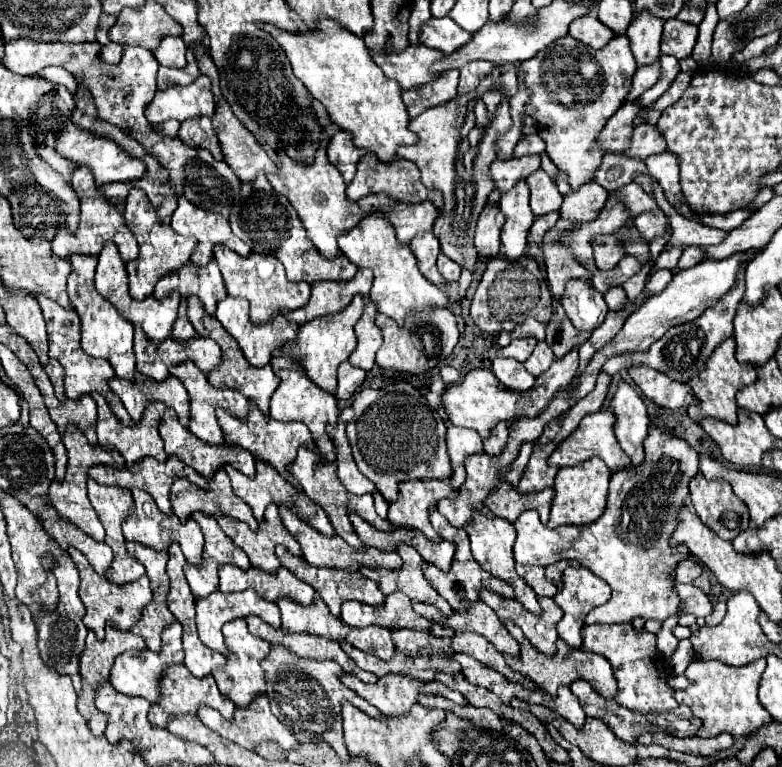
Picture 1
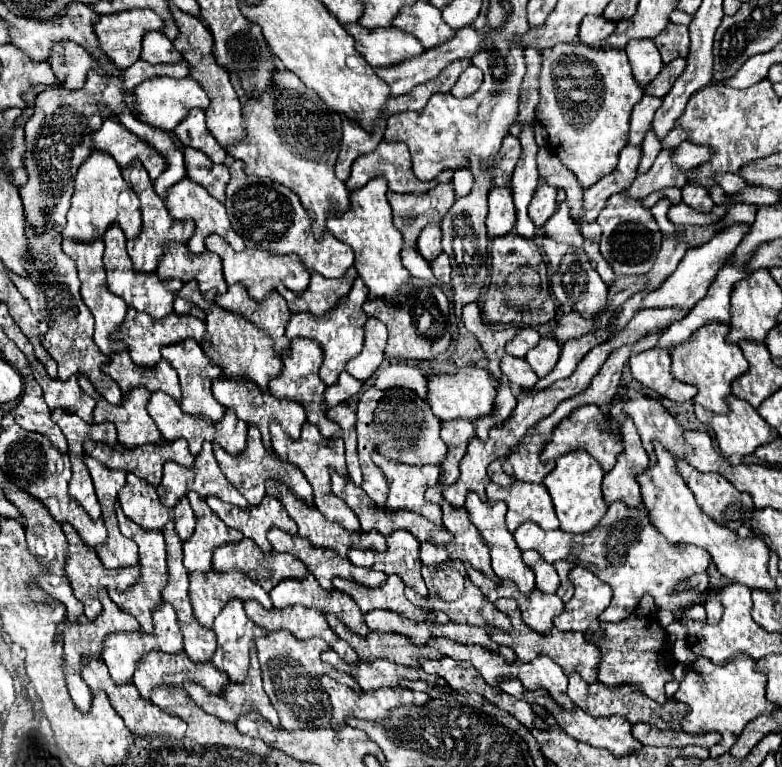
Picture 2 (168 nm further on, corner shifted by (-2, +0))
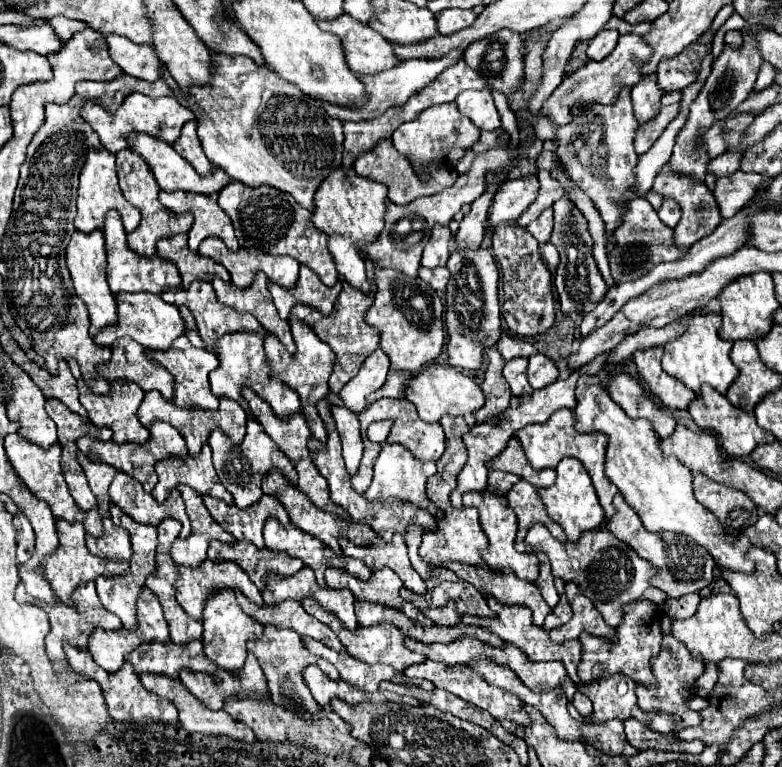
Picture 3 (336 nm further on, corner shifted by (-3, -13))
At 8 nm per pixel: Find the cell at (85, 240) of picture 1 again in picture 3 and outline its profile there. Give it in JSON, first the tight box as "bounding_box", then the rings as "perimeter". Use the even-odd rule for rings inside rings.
{"bounding_box":[75,149,141,233],"perimeter":[[[91,149],[87,153],[87,161],[79,175],[79,195],[77,195],[77,217],[75,227],[83,233],[91,233],[93,229],[103,229],[105,213],[109,209],[117,209],[123,217],[123,225],[127,225],[127,233],[131,233],[139,221],[141,213],[123,197],[119,183],[117,183],[117,171],[115,171],[115,155],[105,149]]]}

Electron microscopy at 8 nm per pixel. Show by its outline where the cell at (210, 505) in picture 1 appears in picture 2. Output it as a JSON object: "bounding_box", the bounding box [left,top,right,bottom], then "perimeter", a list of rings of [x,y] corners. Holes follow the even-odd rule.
{"bounding_box":[158,442,236,508],"perimeter":[[[210,442],[202,446],[202,452],[196,456],[194,468],[184,468],[176,462],[166,462],[162,484],[158,486],[160,500],[168,508],[176,506],[178,500],[184,498],[188,492],[198,492],[202,498],[218,496],[222,502],[234,504],[234,490],[236,488],[226,480],[226,476],[218,468]],[[222,490],[228,492],[228,500],[226,496],[222,496]]]}

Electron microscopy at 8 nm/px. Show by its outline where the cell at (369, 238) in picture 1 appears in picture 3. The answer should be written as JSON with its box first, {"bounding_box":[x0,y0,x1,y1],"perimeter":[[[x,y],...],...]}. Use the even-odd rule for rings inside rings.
{"bounding_box":[311,167,387,293],"perimeter":[[[341,167],[333,171],[315,191],[315,209],[311,213],[313,225],[327,233],[329,253],[337,265],[337,271],[357,289],[369,293],[369,281],[365,275],[365,259],[359,255],[365,245],[373,243],[383,229],[387,187],[375,183],[373,179],[363,179],[355,175],[355,169],[343,171]]]}

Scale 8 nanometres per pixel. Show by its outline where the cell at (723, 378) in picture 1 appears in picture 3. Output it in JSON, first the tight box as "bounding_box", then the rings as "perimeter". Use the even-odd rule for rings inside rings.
{"bounding_box":[661,309,739,395],"perimeter":[[[699,309],[687,315],[691,315],[691,327],[687,327],[687,335],[681,335],[679,339],[675,339],[675,343],[667,343],[667,347],[663,347],[663,359],[661,359],[663,369],[669,375],[681,379],[697,395],[703,383],[709,383],[713,389],[725,395],[725,391],[735,381],[739,371],[729,357],[733,343],[727,343],[725,339],[719,337],[721,315],[699,315]]]}

